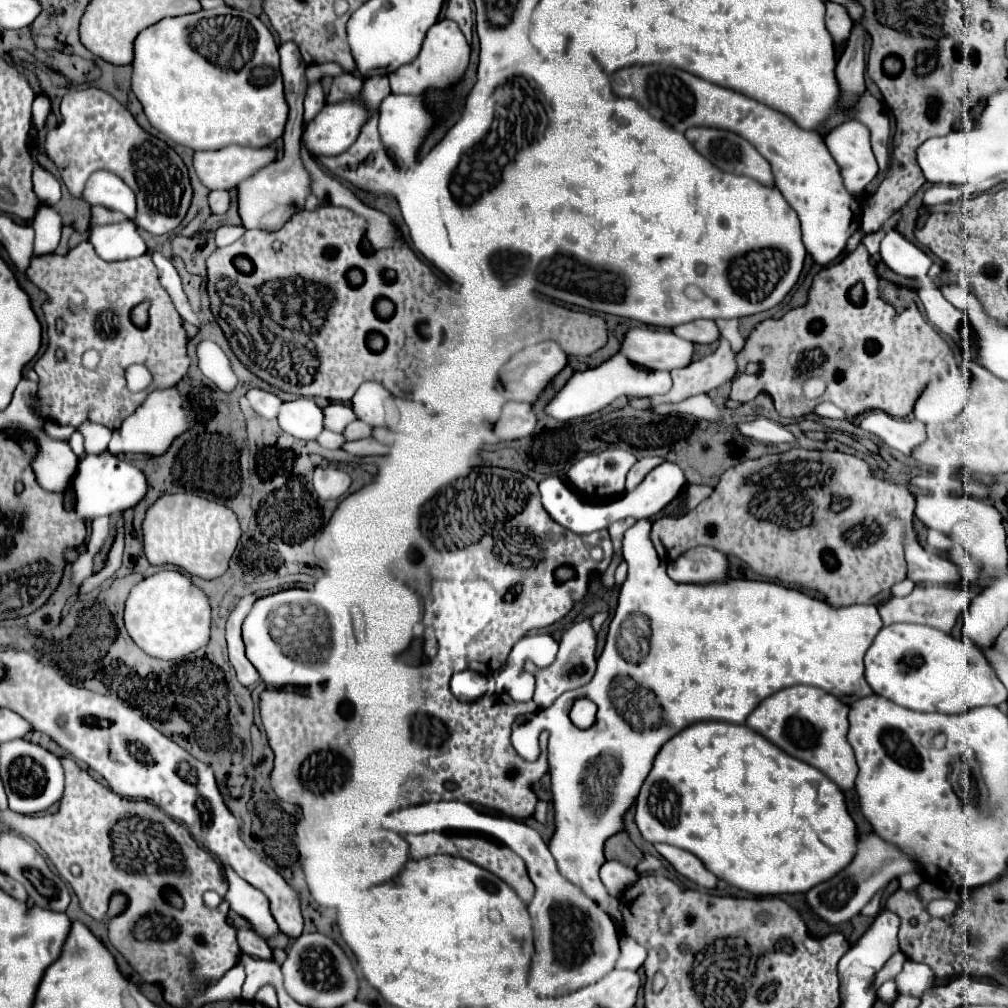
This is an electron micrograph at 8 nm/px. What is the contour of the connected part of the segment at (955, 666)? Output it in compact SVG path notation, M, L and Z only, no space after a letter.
M897 623L879 631L873 645L865 653L865 681L869 683L873 693L913 711L963 713L973 707L999 705L1007 701L1007 691L1003 683L997 679L993 667L989 667L989 661L977 645L967 639L951 637L933 627L913 623Z

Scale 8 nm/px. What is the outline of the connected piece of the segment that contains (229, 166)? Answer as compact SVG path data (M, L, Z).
M229 145L217 151L195 151L193 169L207 189L233 189L259 167L275 161L275 151Z

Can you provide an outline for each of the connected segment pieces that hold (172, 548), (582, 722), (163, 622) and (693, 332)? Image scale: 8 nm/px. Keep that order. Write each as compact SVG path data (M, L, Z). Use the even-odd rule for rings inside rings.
M163 495L145 513L143 551L151 565L177 565L189 575L215 579L227 571L227 563L241 537L239 521L231 509L197 495Z
M579 699L571 709L571 723L579 729L589 729L595 723L595 713L597 713L595 703L591 703L589 699Z
M159 571L139 581L125 601L125 629L135 645L155 659L181 659L209 641L211 609L207 595L179 571Z
M691 321L675 327L673 333L691 343L713 343L719 337L719 329L715 321Z

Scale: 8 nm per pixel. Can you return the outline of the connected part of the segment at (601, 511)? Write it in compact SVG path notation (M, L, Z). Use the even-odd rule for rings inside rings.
M661 463L659 467L655 467L639 485L637 489L633 491L627 491L615 499L611 499L609 503L605 503L605 507L593 507L593 511L597 511L597 515L593 515L593 523L597 523L597 527L601 529L607 529L611 523L619 521L619 519L627 519L627 517L633 517L633 519L647 519L647 517L653 517L655 513L659 513L667 503L671 503L679 493L681 493L681 487L685 485L685 477L683 477L683 471L675 465L675 463Z

